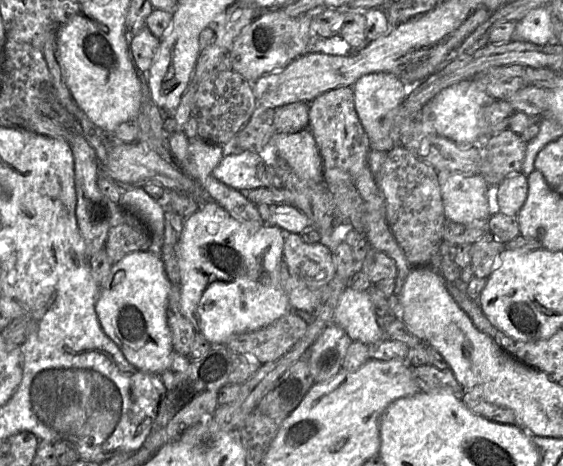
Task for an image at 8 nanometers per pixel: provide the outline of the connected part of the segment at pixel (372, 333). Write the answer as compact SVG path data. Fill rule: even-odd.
M350 286L341 294L331 323L343 328L352 341L360 341L367 345L389 337L379 327L368 292L354 290Z

